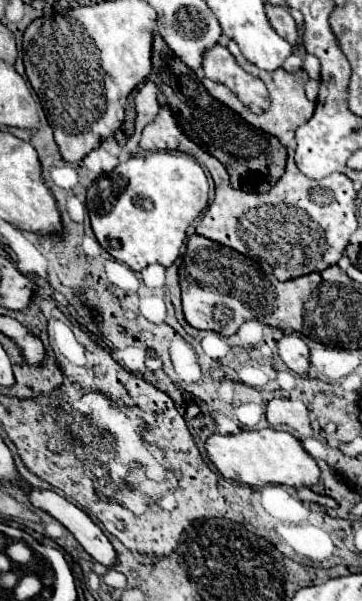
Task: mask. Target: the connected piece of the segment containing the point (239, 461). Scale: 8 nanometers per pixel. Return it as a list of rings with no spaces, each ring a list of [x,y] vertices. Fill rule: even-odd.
[[[257,429],[257,431],[241,431],[235,435],[213,433],[205,441],[209,461],[219,469],[225,479],[245,483],[251,487],[263,487],[267,483],[279,483],[289,487],[315,485],[319,483],[321,471],[315,459],[303,449],[301,441],[287,431],[275,429]]]

